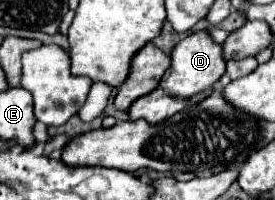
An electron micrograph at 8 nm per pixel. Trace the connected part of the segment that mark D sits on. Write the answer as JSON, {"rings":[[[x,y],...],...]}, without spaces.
{"rings":[[[198,31],[182,39],[170,53],[170,69],[166,71],[166,77],[162,77],[160,87],[178,99],[190,99],[192,95],[210,89],[224,73],[226,73],[226,61],[222,57],[222,47],[212,41],[208,31]]]}

